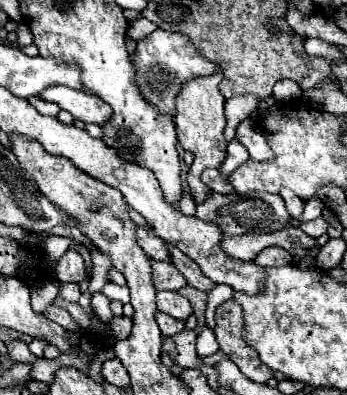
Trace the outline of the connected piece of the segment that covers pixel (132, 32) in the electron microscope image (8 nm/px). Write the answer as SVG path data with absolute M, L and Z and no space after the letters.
M138 16L134 22L130 22L130 26L128 26L128 36L134 38L134 40L142 40L142 38L148 36L154 28L156 28L156 26L154 26L150 20L146 20L144 16Z

